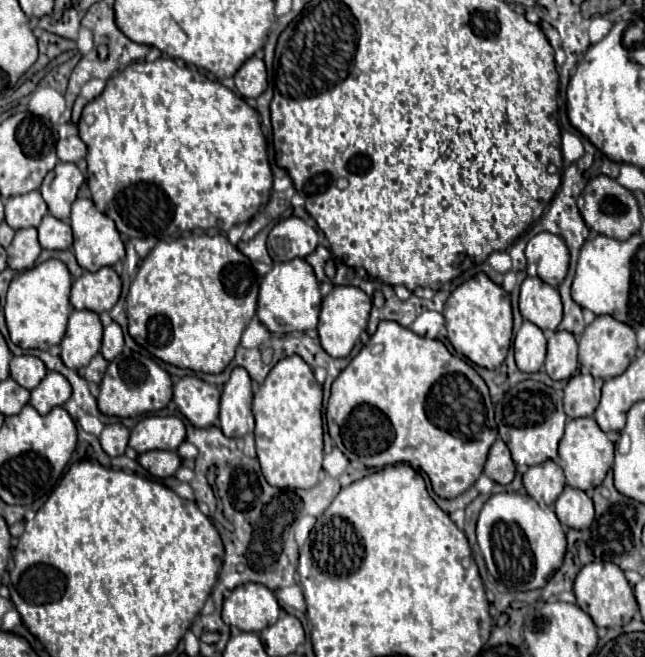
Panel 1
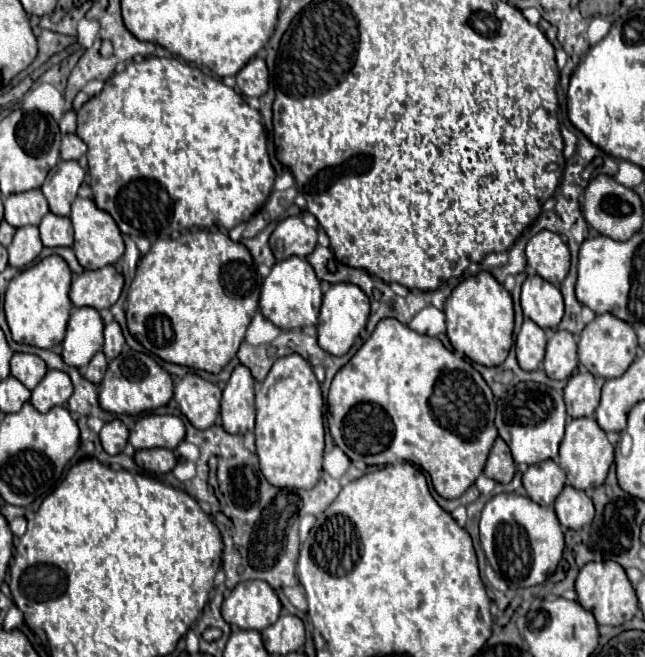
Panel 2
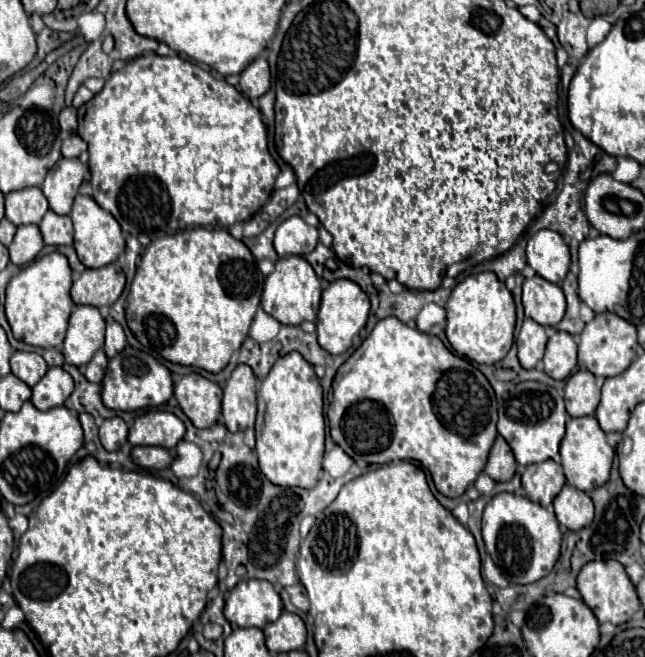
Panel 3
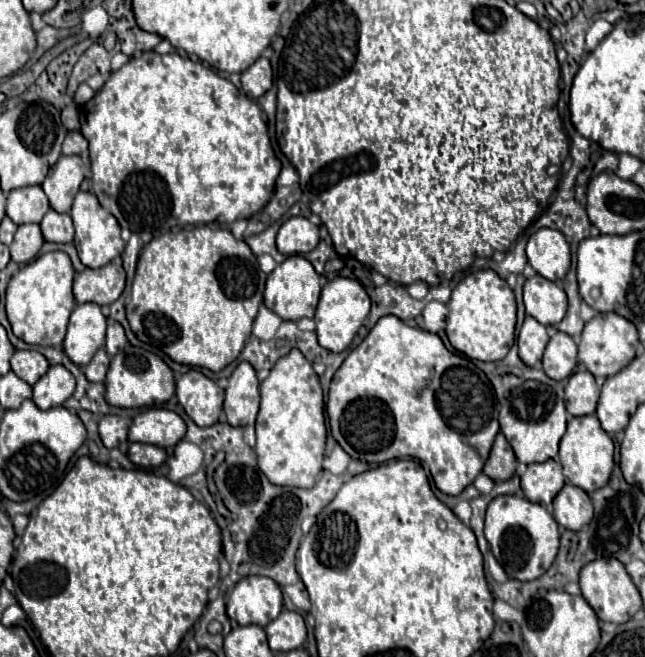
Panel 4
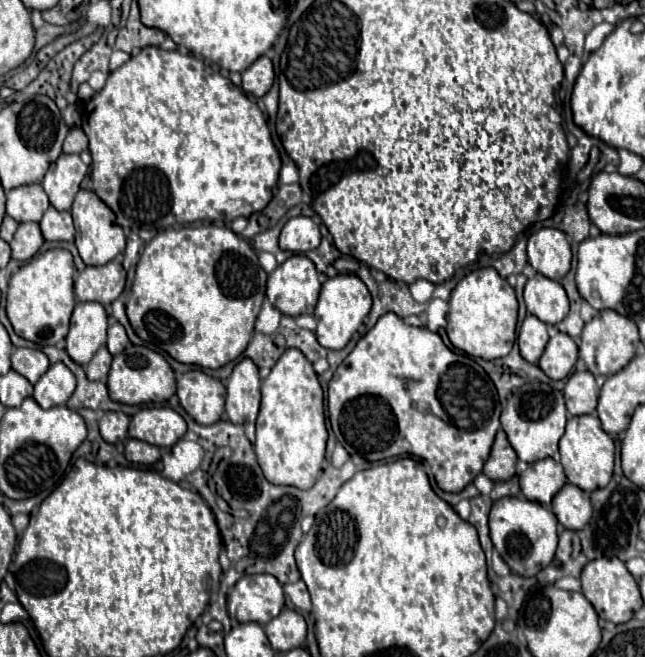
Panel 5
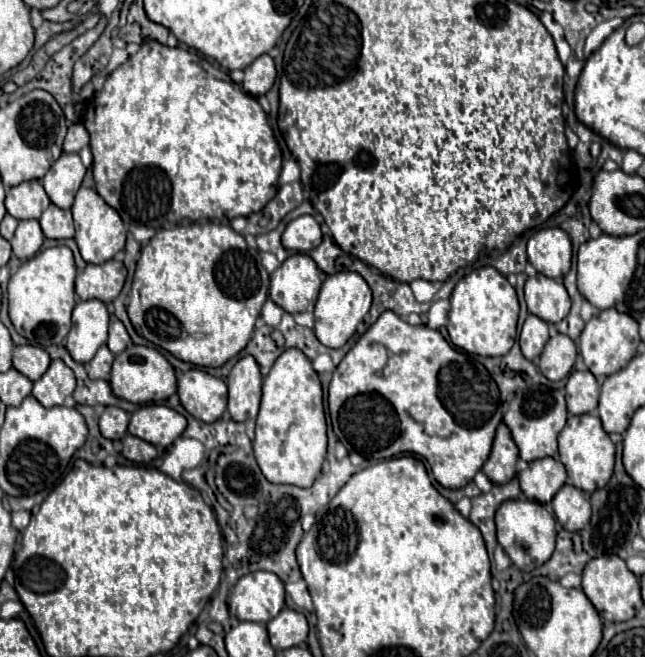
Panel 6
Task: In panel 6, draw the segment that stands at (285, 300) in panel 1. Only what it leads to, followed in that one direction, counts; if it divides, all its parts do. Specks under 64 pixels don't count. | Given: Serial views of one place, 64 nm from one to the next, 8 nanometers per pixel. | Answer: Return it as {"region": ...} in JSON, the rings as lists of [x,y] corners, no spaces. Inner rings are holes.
{"region":[[[292,254],[270,276],[270,298],[286,312],[312,312],[320,292],[320,270],[308,254]]]}

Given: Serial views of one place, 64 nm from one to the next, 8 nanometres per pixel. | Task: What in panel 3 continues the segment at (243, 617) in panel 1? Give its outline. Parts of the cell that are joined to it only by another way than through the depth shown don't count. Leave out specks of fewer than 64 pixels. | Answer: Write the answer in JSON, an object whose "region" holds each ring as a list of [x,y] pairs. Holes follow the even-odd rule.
{"region":[[[242,580],[230,592],[224,616],[240,628],[264,628],[282,614],[282,598],[268,580]]]}

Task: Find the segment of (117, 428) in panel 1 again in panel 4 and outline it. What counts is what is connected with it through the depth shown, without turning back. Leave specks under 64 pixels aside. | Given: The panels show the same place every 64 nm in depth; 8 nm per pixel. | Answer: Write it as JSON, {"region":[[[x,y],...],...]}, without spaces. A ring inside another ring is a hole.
{"region":[[[114,414],[102,416],[98,428],[100,428],[100,438],[106,448],[116,448],[120,442],[126,442],[126,436],[128,436],[128,420],[126,418],[114,416]]]}

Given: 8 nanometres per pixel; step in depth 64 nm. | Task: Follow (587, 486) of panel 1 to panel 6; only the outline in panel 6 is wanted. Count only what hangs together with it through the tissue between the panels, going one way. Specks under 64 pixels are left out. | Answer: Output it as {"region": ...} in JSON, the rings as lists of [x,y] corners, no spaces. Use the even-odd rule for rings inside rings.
{"region":[[[580,414],[570,416],[566,422],[566,428],[558,436],[559,459],[568,472],[568,484],[584,490],[594,492],[598,488],[604,488],[614,470],[614,442],[604,432],[602,422],[596,414]]]}

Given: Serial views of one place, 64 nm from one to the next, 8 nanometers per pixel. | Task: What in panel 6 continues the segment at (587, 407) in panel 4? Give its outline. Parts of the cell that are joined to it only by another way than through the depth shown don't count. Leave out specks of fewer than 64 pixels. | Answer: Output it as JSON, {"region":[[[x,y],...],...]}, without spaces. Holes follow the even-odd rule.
{"region":[[[572,372],[566,384],[566,404],[572,414],[594,412],[598,406],[600,386],[592,372]]]}

